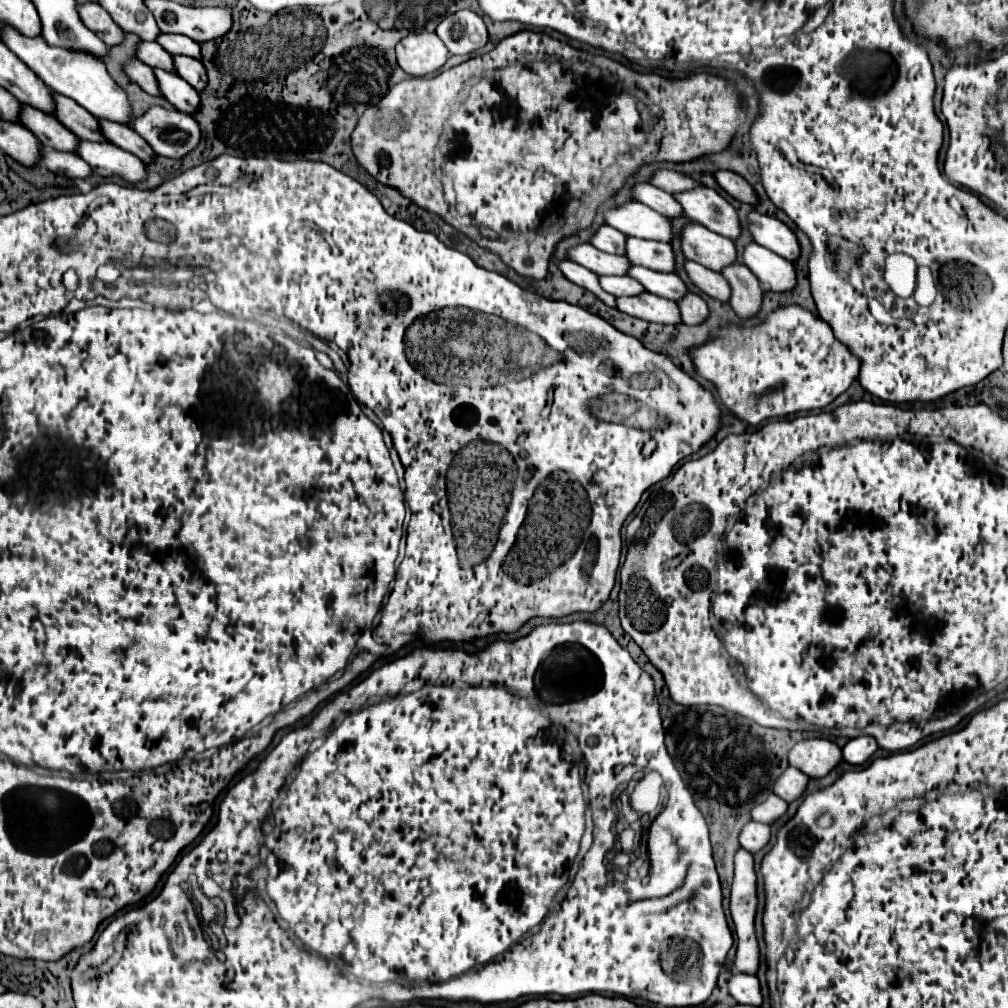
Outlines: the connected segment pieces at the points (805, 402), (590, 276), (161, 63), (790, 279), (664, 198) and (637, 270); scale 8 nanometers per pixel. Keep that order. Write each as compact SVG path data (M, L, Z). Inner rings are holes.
M801 306L771 312L759 334L745 336L743 330L747 332L747 328L731 326L729 336L723 328L721 342L693 348L693 360L697 372L719 388L723 404L751 426L797 412L821 410L843 394L859 374L859 360L833 336L829 324Z
M565 260L565 262L559 262L559 268L561 272L565 274L565 278L569 278L571 282L575 282L577 286L593 292L603 304L607 304L609 308L615 308L615 296L611 296L609 292L605 292L599 284L599 276L583 266L579 266L577 262L571 262L571 260Z
M141 42L137 48L137 56L141 62L145 62L151 68L175 72L173 56L165 48L161 48L161 44L157 44L157 42Z
M749 244L743 252L747 268L759 278L759 282L771 292L789 292L797 286L797 274L793 262L781 258L779 254L759 246Z
M637 184L637 186L633 188L633 196L635 196L635 200L647 204L649 208L661 212L661 214L667 216L667 218L685 216L681 204L679 204L671 194L655 188L653 184Z
M631 266L629 268L629 276L633 276L635 280L639 280L647 292L657 294L661 298L667 300L681 300L689 290L685 286L685 282L677 276L677 274L661 274L661 272L653 272L641 266Z

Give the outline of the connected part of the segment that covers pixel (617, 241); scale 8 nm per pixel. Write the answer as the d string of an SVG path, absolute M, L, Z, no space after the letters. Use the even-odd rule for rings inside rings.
M601 226L597 234L591 238L591 244L597 246L597 250L609 252L609 254L625 254L625 240L627 236L611 226Z

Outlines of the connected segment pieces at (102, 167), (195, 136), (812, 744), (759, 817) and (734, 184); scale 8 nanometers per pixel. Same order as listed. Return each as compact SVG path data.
M81 140L79 156L93 168L93 172L97 172L103 178L119 176L133 186L147 178L145 164L131 152L125 152L111 142L97 144L89 140Z
M159 106L135 118L133 130L143 136L159 156L173 160L181 160L193 152L201 140L201 128L193 116Z
M825 738L801 740L789 752L789 764L805 772L809 778L827 776L841 760L843 760L841 748Z
M771 794L763 804L759 804L757 808L753 808L751 816L755 822L763 822L763 824L773 824L775 820L779 820L783 814L787 812L787 802L781 800L779 796Z
M719 170L719 172L715 172L715 178L717 178L719 186L729 196L733 196L735 200L745 202L745 204L751 204L751 206L757 206L759 204L759 196L755 194L755 190L751 188L751 184L743 176L733 174L729 170Z

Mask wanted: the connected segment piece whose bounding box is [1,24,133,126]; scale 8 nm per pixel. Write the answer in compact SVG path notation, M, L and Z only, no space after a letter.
M5 24L1 28L3 28L5 46L9 50L13 50L53 92L75 100L79 106L89 110L99 120L111 120L111 122L131 126L133 116L131 116L131 104L127 100L127 94L109 76L109 72L105 70L105 64L99 58L95 58L87 52L69 52L65 48L53 48L53 46L45 44L43 36L27 38L27 36L19 34L15 28L5 26Z

